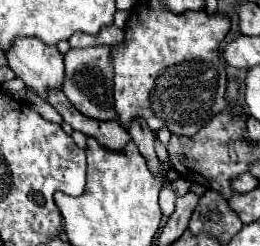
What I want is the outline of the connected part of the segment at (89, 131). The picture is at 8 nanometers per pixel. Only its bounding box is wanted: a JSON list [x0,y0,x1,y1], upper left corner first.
[48,92,132,152]

